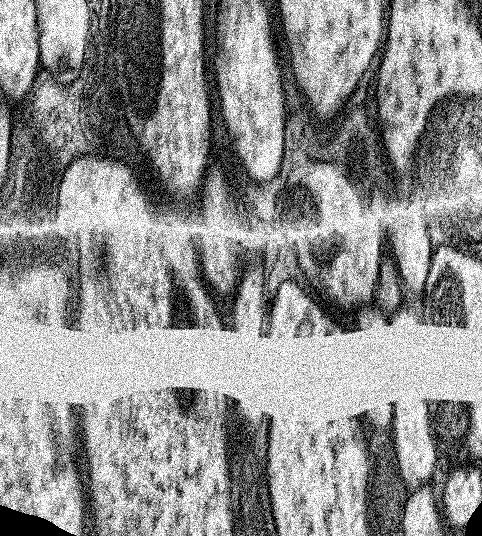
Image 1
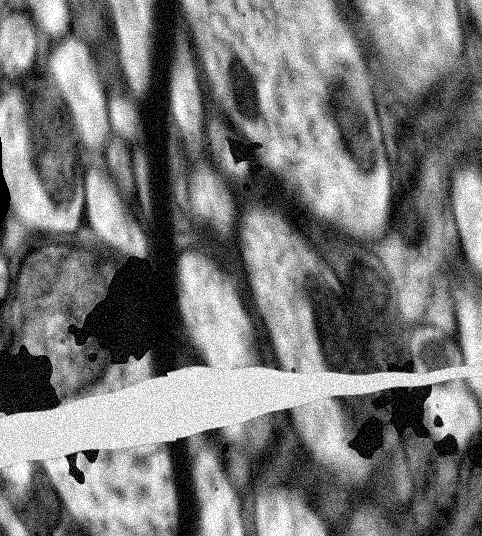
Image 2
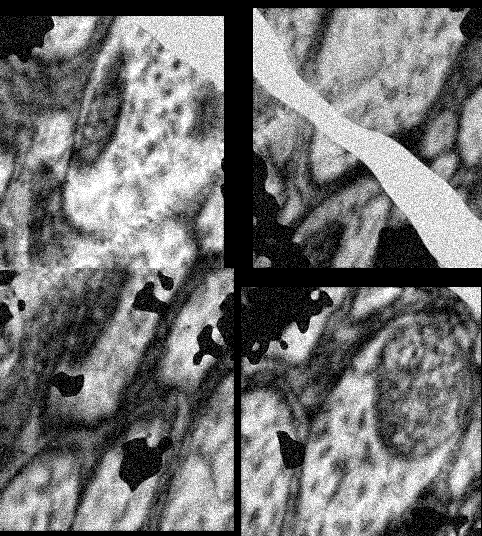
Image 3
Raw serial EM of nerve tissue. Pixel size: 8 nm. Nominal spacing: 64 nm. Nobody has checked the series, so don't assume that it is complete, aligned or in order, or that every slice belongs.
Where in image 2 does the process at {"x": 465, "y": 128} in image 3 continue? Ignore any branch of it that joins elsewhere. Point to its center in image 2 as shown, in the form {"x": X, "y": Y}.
{"x": 72, "y": 64}

